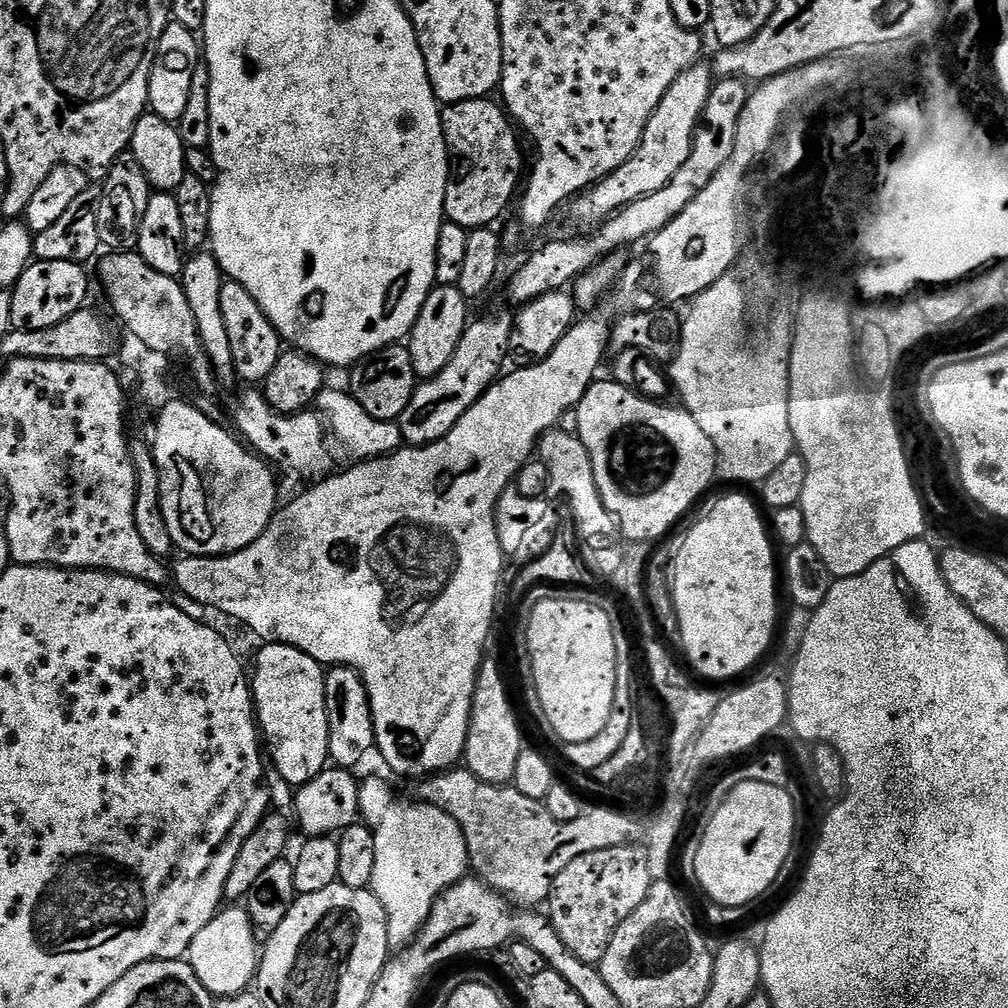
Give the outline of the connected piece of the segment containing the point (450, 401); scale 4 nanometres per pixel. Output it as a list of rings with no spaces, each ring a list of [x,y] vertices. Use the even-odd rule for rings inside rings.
[[[511,315],[484,316],[469,323],[468,329],[462,334],[462,342],[458,342],[458,350],[454,350],[454,358],[446,362],[446,367],[437,376],[417,383],[406,410],[402,410],[398,423],[400,438],[405,445],[433,444],[454,430],[458,418],[462,418],[462,414],[466,414],[466,410],[470,410],[470,406],[482,398],[484,391],[500,379],[500,367],[504,359],[510,356],[513,327]]]

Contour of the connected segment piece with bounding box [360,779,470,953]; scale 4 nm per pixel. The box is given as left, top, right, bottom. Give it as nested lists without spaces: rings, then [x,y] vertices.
[[[365,779],[360,785],[360,814],[363,823],[374,834],[374,878],[370,890],[378,902],[382,902],[382,910],[386,910],[388,947],[393,953],[404,951],[416,939],[436,899],[470,872],[468,847],[458,822],[434,806],[409,800],[396,796],[395,790],[384,780]]]

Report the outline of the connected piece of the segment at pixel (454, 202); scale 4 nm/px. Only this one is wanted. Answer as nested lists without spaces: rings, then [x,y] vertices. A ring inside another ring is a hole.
[[[492,98],[463,100],[447,105],[440,114],[448,147],[444,214],[451,223],[469,230],[495,225],[522,184],[517,129],[505,109],[497,101],[496,104]]]

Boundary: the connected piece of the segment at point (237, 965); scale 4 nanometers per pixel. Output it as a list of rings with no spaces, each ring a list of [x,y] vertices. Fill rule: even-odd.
[[[228,906],[216,913],[202,930],[202,934],[190,942],[186,959],[198,974],[198,982],[206,986],[213,998],[237,996],[239,992],[247,992],[253,987],[258,967],[258,933],[248,917],[248,909],[244,906]]]

